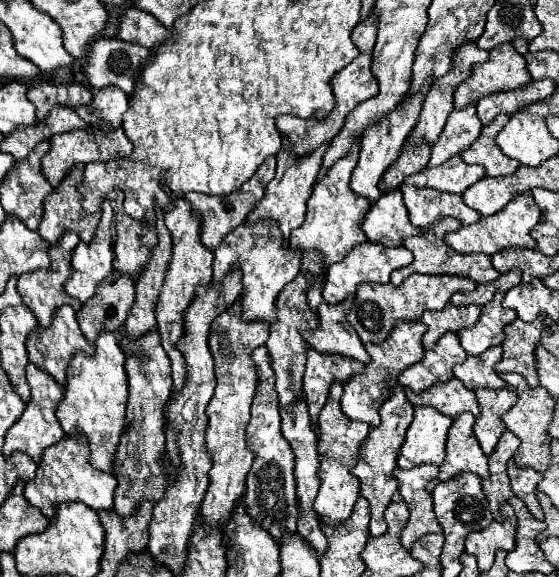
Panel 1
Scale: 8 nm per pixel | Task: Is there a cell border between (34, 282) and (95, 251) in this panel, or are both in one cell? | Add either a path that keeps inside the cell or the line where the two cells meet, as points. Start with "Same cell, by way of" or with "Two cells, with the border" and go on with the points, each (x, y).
Two cells, with the border (80, 242), (75, 247), (71, 259), (73, 274), (69, 281), (65, 283), (64, 288), (71, 297), (78, 299), (78, 302), (81, 302), (83, 305)

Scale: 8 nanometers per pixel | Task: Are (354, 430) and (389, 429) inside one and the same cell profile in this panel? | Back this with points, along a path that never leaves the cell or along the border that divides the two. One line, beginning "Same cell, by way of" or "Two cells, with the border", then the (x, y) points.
Two cells, with the border (360, 496), (360, 481), (358, 477), (352, 474), (352, 470), (359, 462), (361, 447), (369, 436), (370, 428)

